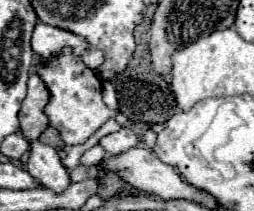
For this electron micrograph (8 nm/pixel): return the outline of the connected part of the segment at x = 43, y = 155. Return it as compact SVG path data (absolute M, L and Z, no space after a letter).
M30 141L30 159L26 165L28 173L42 183L42 187L48 187L52 191L64 191L70 185L68 171L64 169L60 155L54 147L36 141Z

